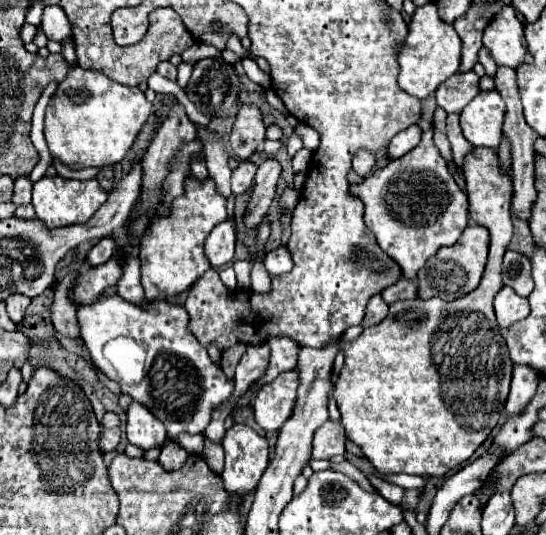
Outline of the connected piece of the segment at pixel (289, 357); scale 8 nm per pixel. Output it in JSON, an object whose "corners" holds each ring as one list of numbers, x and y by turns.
{"corners":[[274,336,268,338,266,344,270,346,272,354,270,354,270,364,268,364,268,372,262,376,260,384,272,382,280,372,296,368,296,356,298,356,298,344,286,336]]}

